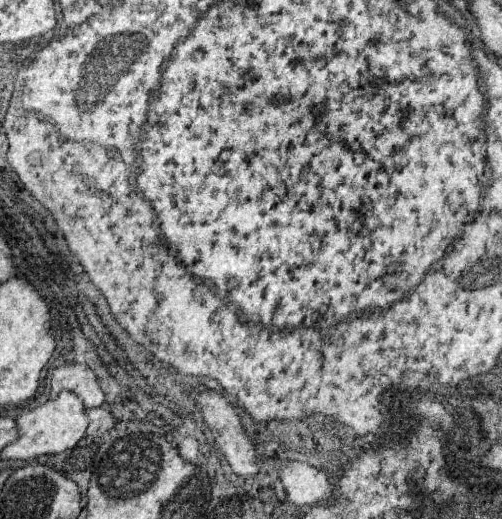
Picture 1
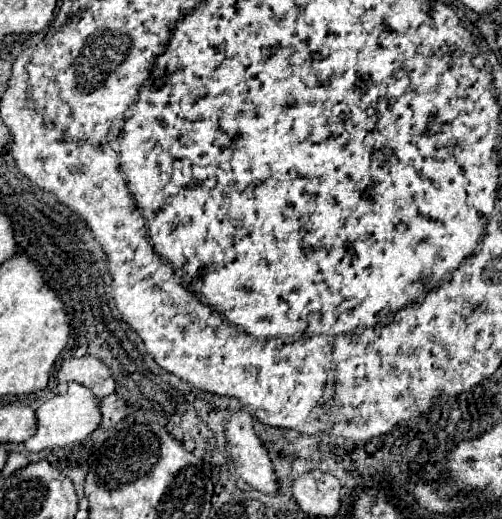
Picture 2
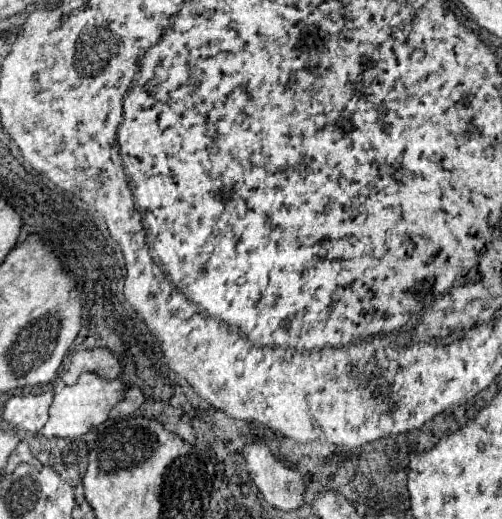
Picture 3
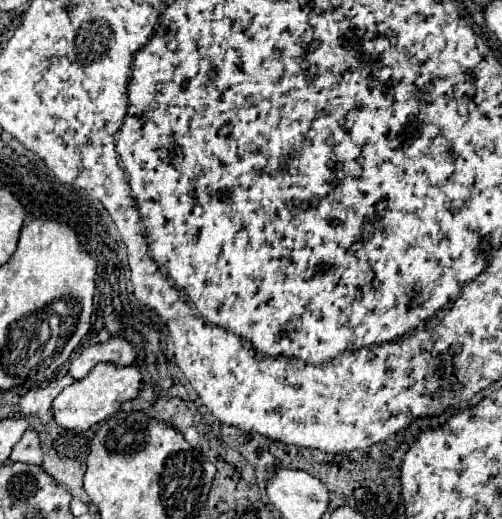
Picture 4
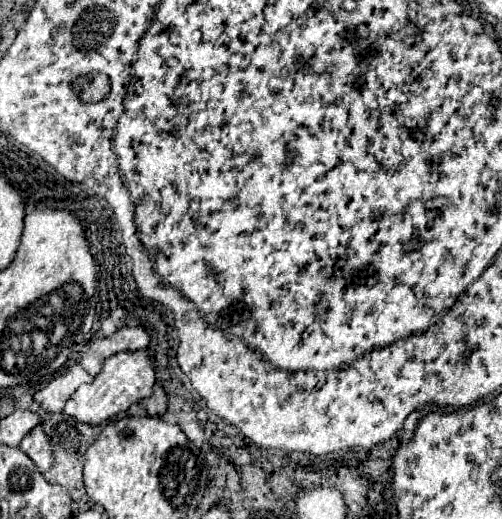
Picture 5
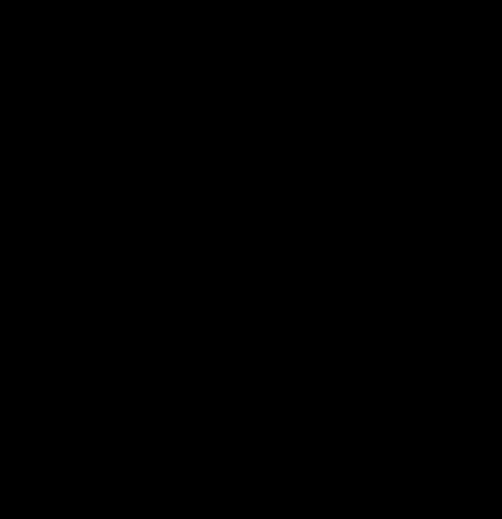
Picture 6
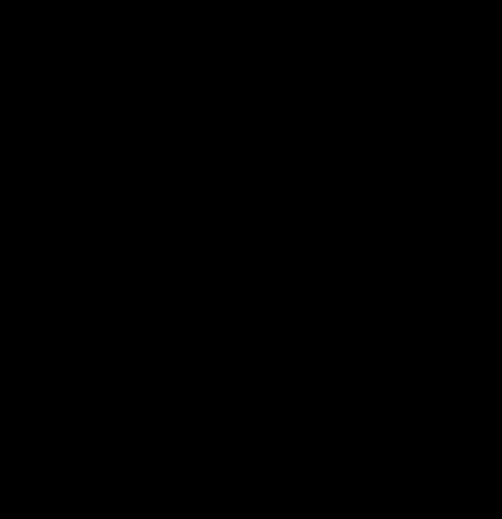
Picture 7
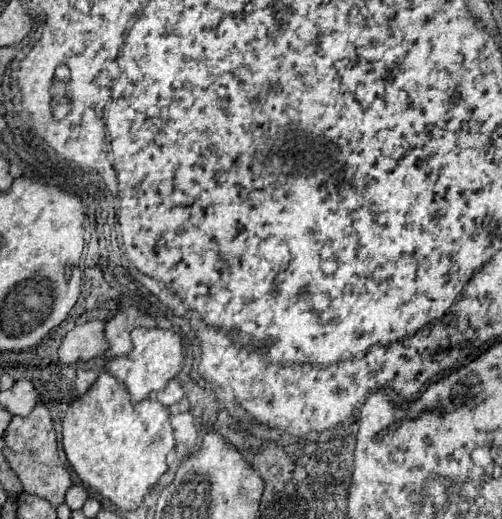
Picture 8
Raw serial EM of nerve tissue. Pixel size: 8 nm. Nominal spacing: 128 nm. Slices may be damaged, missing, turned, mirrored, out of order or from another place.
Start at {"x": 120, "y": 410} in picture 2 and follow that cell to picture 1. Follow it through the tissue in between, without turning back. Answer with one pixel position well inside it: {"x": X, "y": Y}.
{"x": 100, "y": 418}

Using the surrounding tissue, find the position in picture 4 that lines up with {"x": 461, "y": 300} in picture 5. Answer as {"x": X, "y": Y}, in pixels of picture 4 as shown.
{"x": 461, "y": 300}

